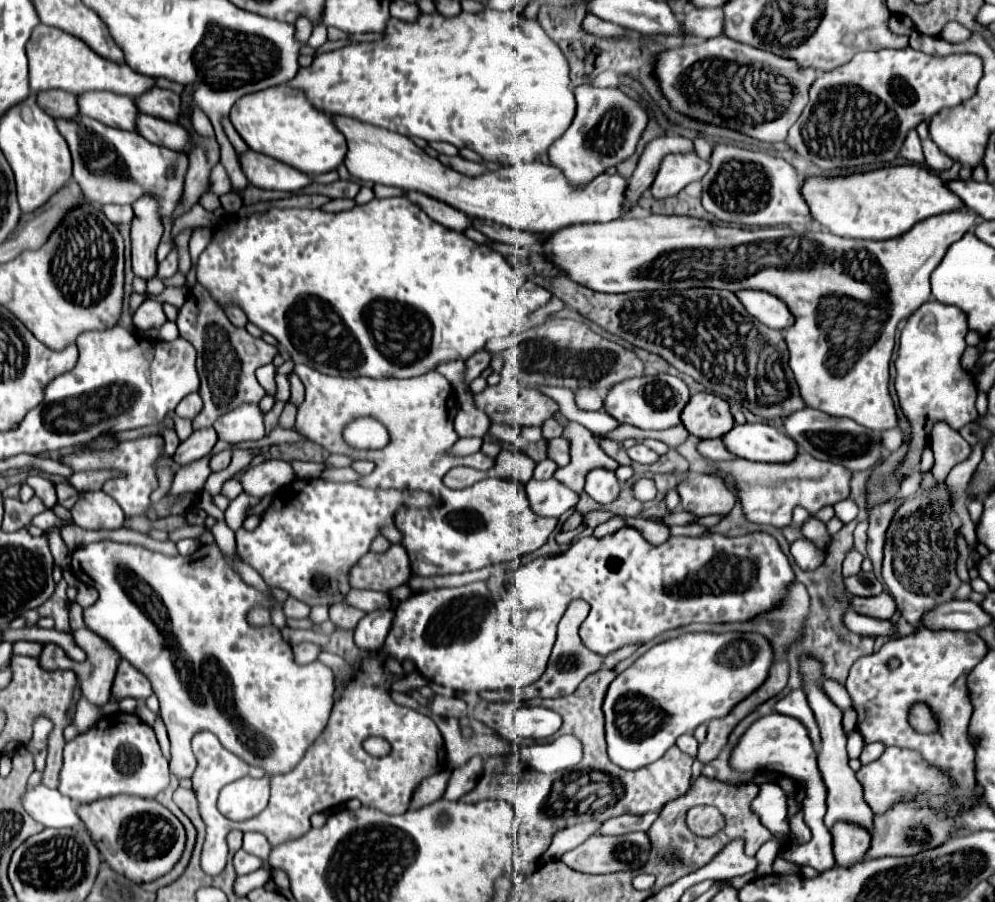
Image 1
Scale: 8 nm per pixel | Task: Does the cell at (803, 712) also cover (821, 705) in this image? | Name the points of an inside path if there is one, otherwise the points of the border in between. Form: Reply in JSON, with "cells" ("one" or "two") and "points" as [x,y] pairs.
{"cells":"two","points":[[802,687],[807,695],[808,703],[814,712],[821,735],[821,747],[819,752],[817,752]]}

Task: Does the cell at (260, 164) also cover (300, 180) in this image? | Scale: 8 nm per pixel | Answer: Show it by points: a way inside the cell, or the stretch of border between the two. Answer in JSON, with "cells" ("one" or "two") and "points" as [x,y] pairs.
{"cells":"one","points":[[281,172]]}

